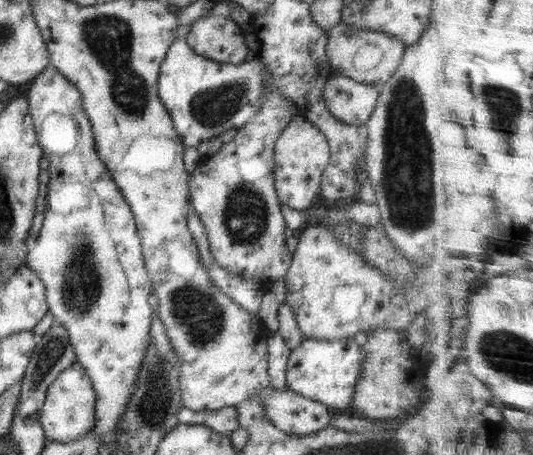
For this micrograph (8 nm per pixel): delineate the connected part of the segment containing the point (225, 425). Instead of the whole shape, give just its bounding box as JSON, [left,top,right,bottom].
[177,405,240,435]

